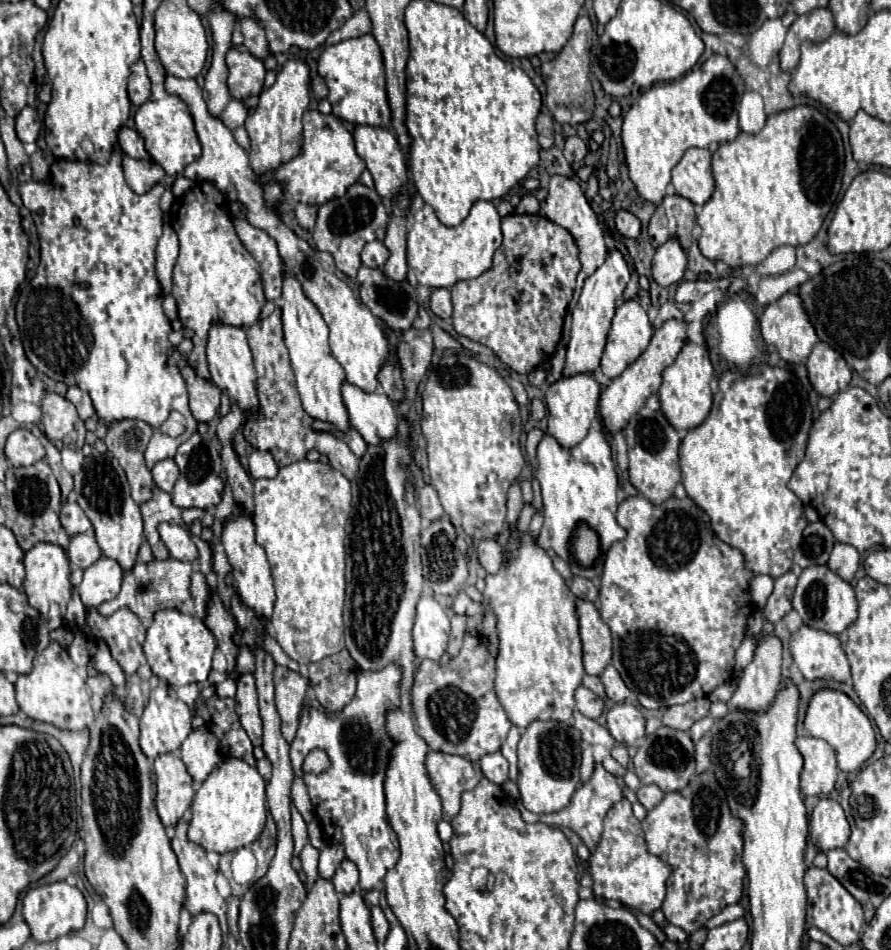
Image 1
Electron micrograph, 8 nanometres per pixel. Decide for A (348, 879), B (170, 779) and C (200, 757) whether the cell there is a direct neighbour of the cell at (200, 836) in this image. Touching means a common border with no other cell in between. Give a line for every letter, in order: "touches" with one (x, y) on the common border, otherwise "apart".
A: apart
B: touches (192, 798)
C: touches (211, 771)

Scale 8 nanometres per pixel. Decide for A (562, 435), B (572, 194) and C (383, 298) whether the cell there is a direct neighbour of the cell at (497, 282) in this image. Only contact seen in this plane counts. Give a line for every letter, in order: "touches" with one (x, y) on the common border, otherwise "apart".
A: apart
B: touches (578, 253)
C: apart

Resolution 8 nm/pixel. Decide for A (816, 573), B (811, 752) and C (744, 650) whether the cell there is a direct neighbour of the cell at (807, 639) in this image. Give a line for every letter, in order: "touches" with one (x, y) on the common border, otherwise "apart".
A: touches (820, 629)
B: apart
C: apart

